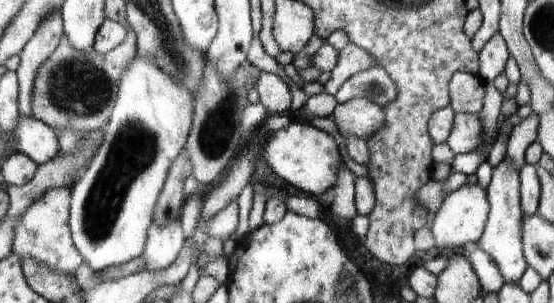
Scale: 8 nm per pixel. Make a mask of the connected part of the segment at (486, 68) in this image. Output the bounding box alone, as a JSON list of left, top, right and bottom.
[478,32,509,82]

